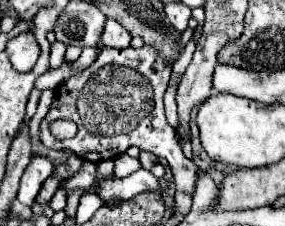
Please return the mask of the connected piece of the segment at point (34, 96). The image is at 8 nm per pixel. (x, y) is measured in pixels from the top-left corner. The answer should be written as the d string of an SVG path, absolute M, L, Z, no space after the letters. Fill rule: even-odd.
M33 89L30 93L30 96L28 98L28 103L26 105L26 114L24 117L24 122L28 124L30 122L30 119L33 117L34 113L36 112L38 101L40 98L40 90Z

